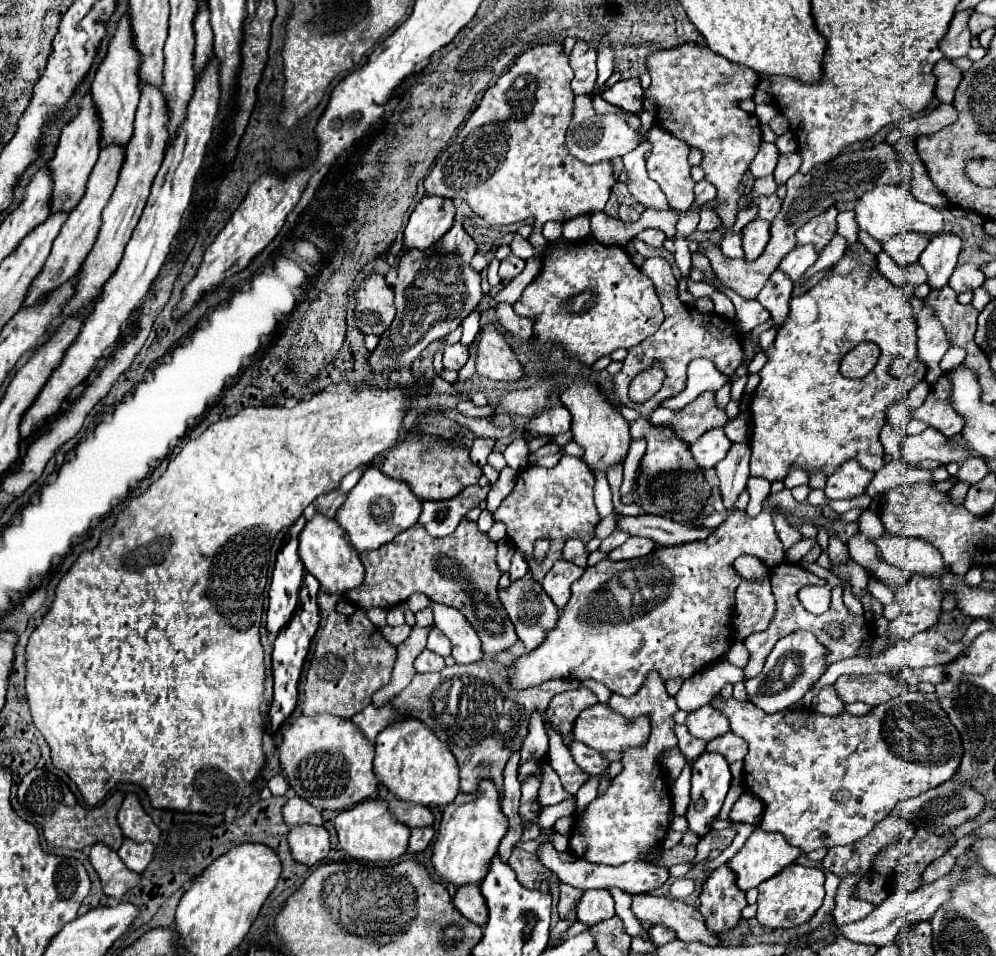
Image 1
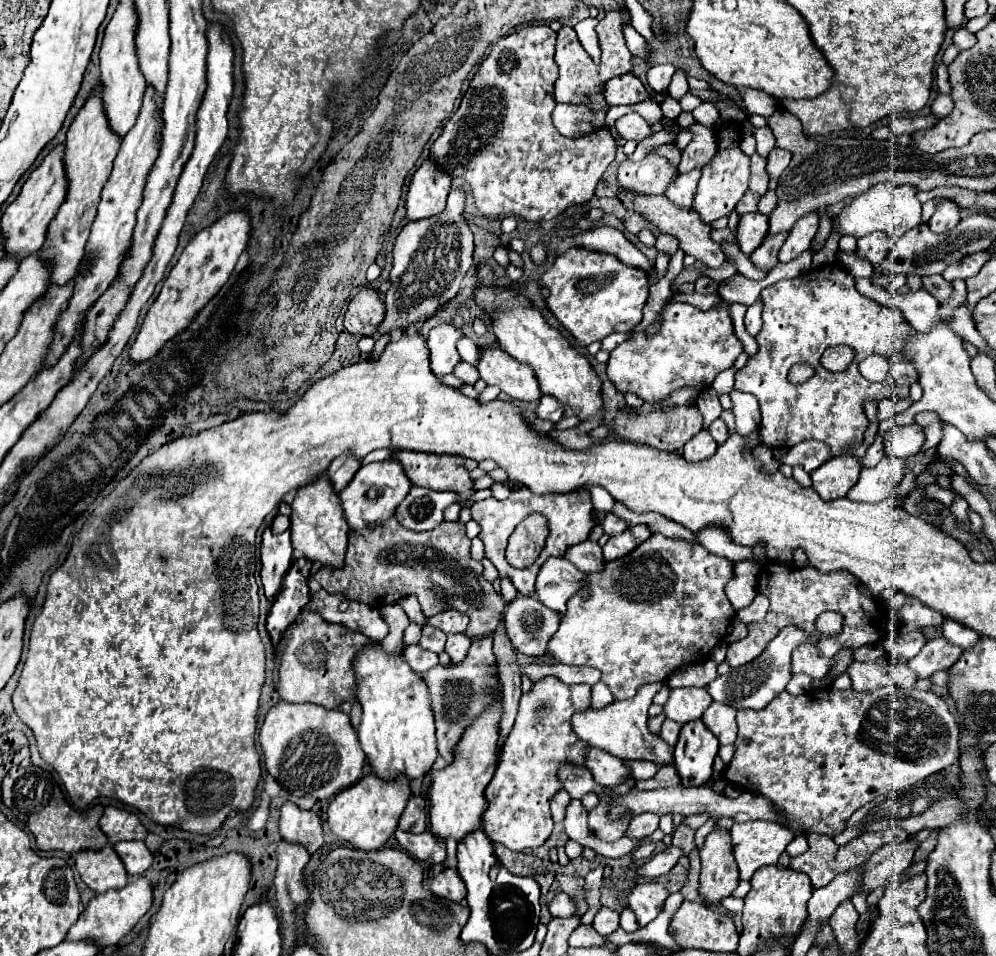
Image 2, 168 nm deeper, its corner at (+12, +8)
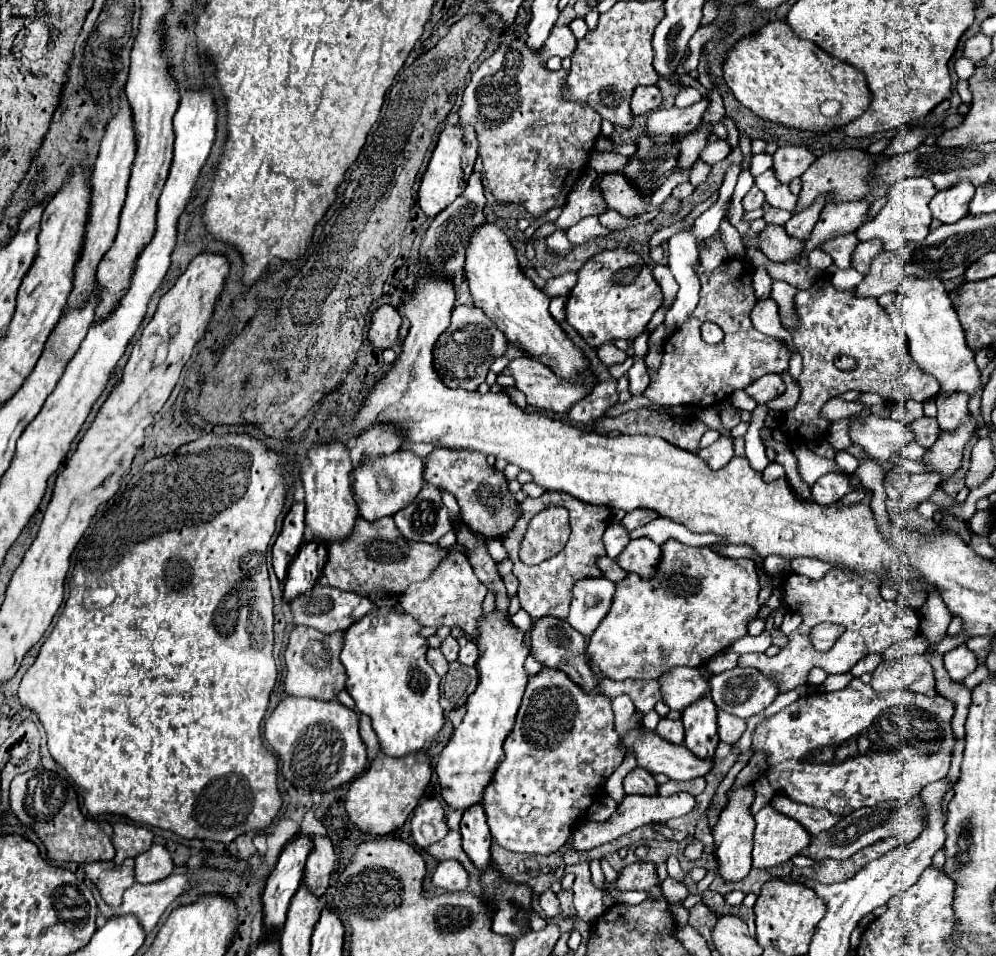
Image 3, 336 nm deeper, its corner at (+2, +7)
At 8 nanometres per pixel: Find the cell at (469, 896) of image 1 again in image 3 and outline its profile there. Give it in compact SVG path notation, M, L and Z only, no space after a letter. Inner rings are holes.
M442 861L432 877L432 883L446 893L466 891L468 887L468 873L458 861Z

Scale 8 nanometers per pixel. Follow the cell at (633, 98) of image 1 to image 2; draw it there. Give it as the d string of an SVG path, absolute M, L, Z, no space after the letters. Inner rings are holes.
M624 74L620 78L614 78L608 82L604 96L608 98L608 104L638 104L648 98L642 82L634 74Z

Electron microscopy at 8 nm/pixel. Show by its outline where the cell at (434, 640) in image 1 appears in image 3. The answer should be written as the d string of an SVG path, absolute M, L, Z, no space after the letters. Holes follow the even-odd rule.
M446 637L444 641L442 641L442 645L440 645L440 651L444 653L444 657L446 657L446 661L456 661L456 655L458 655L458 643L456 643L456 639L454 637Z

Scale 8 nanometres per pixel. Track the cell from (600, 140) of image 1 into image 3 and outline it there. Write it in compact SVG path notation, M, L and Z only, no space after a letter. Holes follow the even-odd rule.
M706 99L690 105L686 109L656 109L648 115L646 121L646 135L678 135L692 131L706 111Z

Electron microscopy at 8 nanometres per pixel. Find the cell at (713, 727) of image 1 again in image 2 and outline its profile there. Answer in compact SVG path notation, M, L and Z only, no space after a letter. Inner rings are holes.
M674 688L664 704L664 712L670 720L684 724L700 718L710 704L712 698L706 688Z

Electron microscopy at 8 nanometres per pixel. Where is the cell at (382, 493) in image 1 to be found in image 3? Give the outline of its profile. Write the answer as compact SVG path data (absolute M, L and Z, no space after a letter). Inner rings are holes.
M396 451L386 457L378 457L374 461L366 461L362 467L352 471L352 491L360 511L360 517L366 521L378 521L382 517L390 517L404 509L408 503L416 499L420 489L424 487L422 477L424 461L416 457L412 451Z

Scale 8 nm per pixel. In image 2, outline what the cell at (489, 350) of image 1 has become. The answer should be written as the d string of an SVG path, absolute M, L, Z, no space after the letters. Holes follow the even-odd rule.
M500 348L484 350L484 358L478 364L480 378L488 382L488 386L500 386L514 400L540 400L542 392L536 380L536 374L530 364L522 364L514 360Z

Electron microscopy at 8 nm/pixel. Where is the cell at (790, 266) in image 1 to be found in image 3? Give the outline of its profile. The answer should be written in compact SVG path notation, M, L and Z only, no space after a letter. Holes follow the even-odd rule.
M864 199L838 203L838 205L826 205L822 209L822 215L820 215L810 239L804 241L804 253L798 259L798 263L806 261L806 255L812 249L816 249L820 243L826 243L840 235L856 231L866 221L866 213L868 213L868 203Z

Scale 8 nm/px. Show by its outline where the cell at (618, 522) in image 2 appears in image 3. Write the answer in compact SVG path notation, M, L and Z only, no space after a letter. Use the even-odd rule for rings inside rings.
M638 509L638 511L630 511L626 513L626 517L622 519L622 525L626 527L626 531L634 531L646 523L650 523L652 519L656 519L658 513L650 511L650 509Z

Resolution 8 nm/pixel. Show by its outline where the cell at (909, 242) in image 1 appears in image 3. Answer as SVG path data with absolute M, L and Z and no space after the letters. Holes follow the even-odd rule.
M872 239L872 241L864 241L856 247L854 255L852 255L852 267L860 273L870 271L870 263L874 259L874 255L880 255L884 251L882 241L880 239Z

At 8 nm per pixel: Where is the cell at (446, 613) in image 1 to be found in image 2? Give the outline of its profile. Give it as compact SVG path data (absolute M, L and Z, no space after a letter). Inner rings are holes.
M448 634L448 642L446 642L446 654L450 656L450 660L454 664L462 662L464 656L468 654L468 648L470 648L470 638L464 636L464 634Z

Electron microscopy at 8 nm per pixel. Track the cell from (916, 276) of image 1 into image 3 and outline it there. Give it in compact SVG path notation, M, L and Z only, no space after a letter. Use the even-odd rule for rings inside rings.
M906 279L896 289L896 309L900 309L902 327L910 341L910 355L918 367L938 379L942 395L966 393L974 397L980 389L980 369L974 363L974 351L968 347L964 329L948 299L948 293L940 279Z

